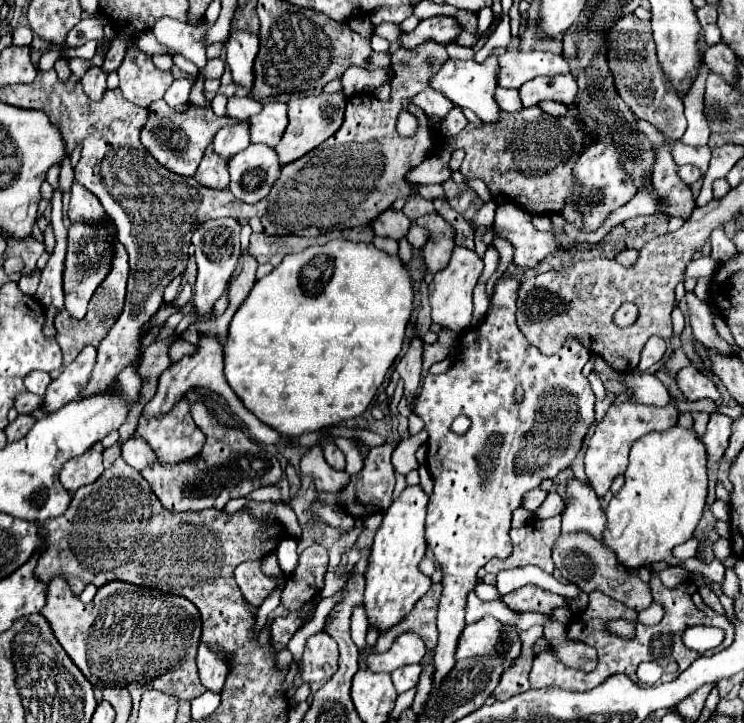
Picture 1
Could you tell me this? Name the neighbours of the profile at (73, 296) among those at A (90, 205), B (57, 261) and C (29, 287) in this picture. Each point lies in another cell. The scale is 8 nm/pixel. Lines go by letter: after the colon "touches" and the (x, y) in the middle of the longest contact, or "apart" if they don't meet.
A: touches (89, 222)
B: touches (63, 268)
C: apart

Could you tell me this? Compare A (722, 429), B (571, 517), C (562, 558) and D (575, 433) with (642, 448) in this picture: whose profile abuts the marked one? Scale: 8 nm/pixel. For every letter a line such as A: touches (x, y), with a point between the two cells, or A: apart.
A: touches (704, 446)
B: touches (605, 525)
C: touches (616, 560)
D: apart

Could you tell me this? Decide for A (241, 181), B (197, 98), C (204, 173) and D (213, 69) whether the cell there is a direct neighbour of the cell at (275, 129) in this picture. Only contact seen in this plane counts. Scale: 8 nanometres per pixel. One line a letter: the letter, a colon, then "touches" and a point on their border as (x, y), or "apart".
A: touches (262, 143)
B: apart
C: apart
D: apart

